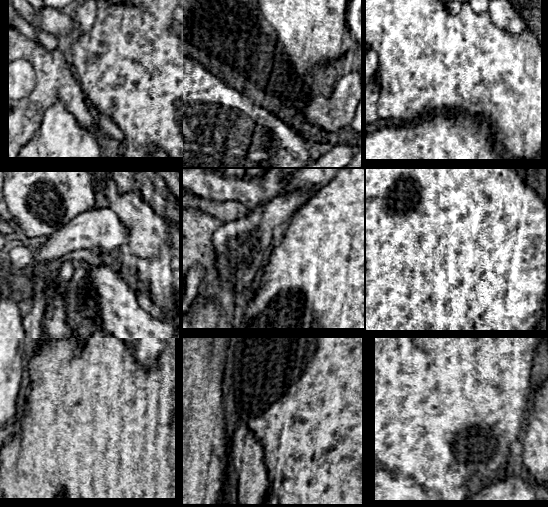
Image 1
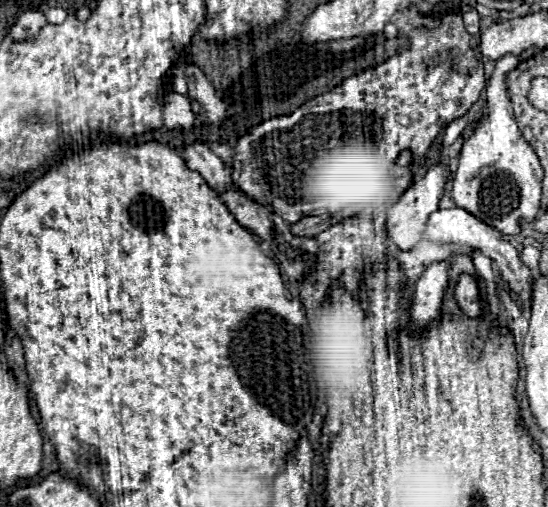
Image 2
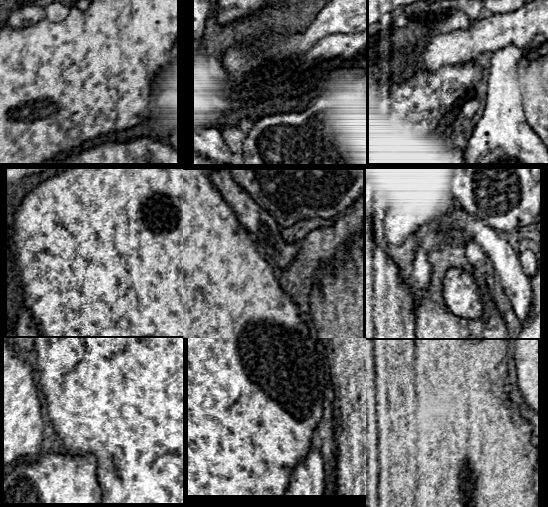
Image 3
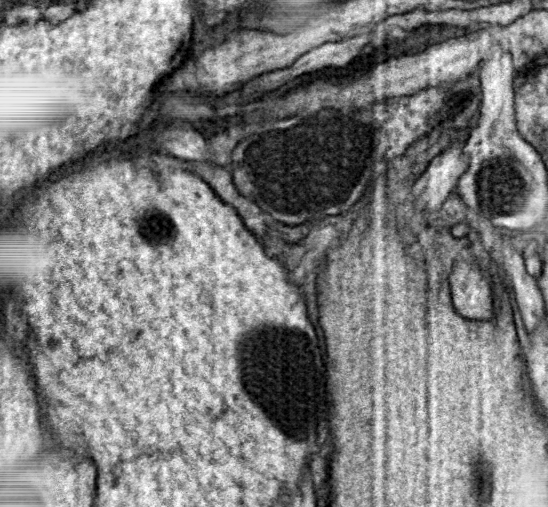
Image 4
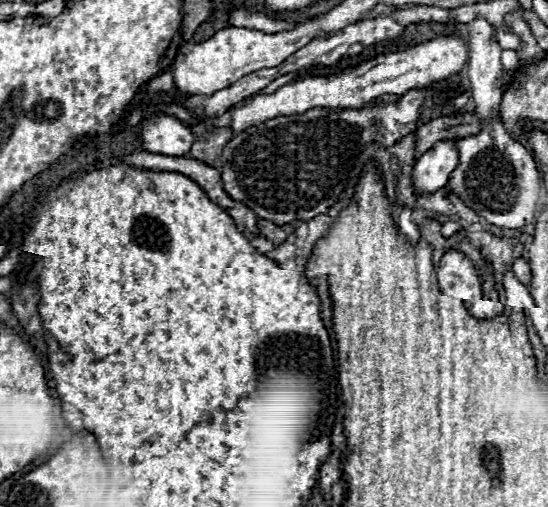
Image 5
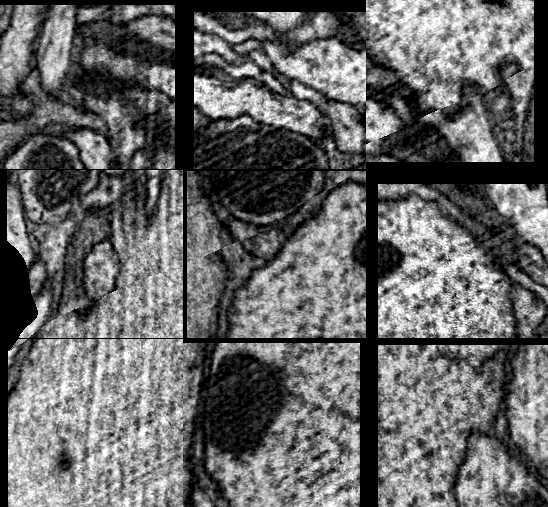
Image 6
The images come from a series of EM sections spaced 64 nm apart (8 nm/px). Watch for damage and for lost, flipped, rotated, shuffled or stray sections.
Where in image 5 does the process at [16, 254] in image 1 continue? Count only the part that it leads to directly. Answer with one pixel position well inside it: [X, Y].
[521, 269]

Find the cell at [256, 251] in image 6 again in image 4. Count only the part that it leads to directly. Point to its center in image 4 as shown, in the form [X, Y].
[293, 234]

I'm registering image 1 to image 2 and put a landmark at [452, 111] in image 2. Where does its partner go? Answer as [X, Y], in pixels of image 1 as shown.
[108, 96]

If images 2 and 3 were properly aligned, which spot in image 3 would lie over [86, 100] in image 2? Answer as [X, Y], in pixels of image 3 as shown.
[85, 95]

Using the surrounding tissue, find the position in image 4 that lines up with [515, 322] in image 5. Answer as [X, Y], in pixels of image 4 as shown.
[504, 320]

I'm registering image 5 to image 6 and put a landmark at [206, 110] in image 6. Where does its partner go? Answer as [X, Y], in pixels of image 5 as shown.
[353, 105]

